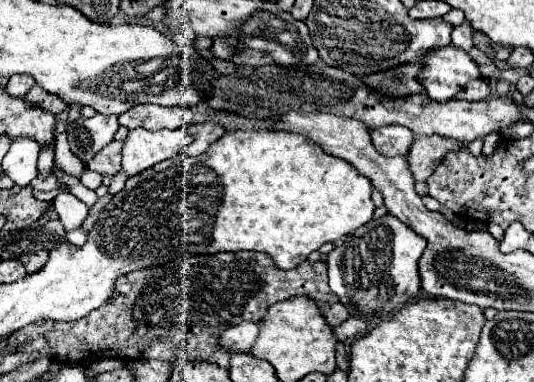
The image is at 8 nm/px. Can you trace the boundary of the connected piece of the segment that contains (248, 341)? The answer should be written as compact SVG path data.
M241 322L229 330L225 330L225 336L221 336L221 346L227 352L249 352L259 336L259 324L257 322Z

